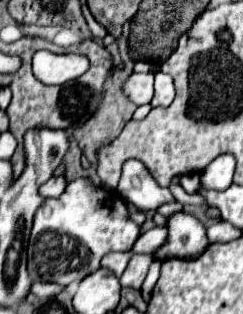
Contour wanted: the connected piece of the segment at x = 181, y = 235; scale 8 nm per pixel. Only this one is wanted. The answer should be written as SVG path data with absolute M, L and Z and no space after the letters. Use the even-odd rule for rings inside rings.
M183 211L171 213L169 215L169 237L167 243L155 253L159 259L169 259L169 257L187 257L193 259L201 255L207 247L207 235L205 235L205 225Z

